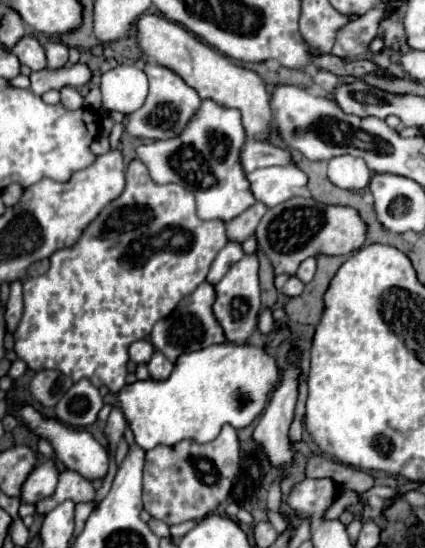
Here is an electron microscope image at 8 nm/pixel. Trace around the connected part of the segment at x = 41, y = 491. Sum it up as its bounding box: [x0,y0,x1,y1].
[20,461,58,503]

